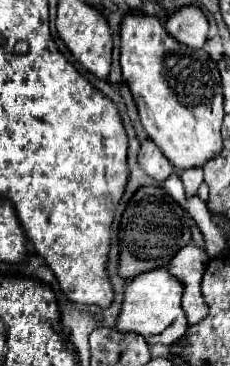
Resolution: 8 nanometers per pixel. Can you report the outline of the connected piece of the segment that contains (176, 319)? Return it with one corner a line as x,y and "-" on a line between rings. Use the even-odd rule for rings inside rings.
165,267
147,271
143,275
129,279
125,285
123,305
121,305
115,329
135,331
143,335
149,345
155,345
155,343
171,345
173,341
183,337
187,331
187,319
181,309
181,283

